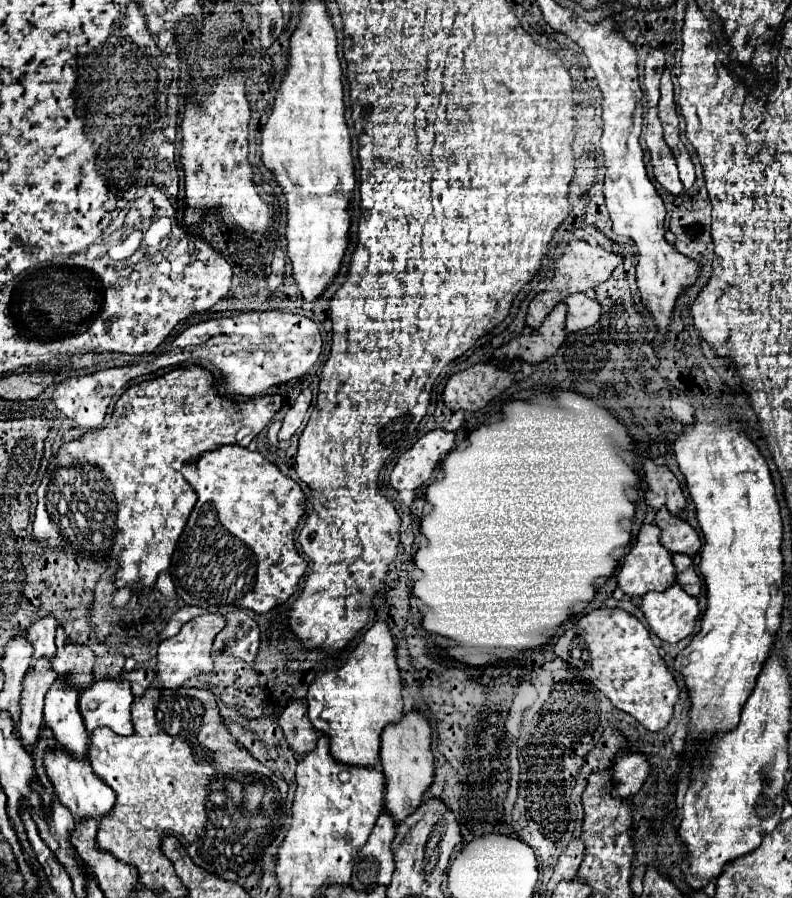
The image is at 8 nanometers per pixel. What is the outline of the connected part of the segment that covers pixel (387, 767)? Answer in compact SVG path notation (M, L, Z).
M411 710L395 724L387 724L381 734L381 768L387 780L385 808L395 816L395 822L405 820L423 800L425 790L433 782L433 754L431 754L431 726L421 710Z

